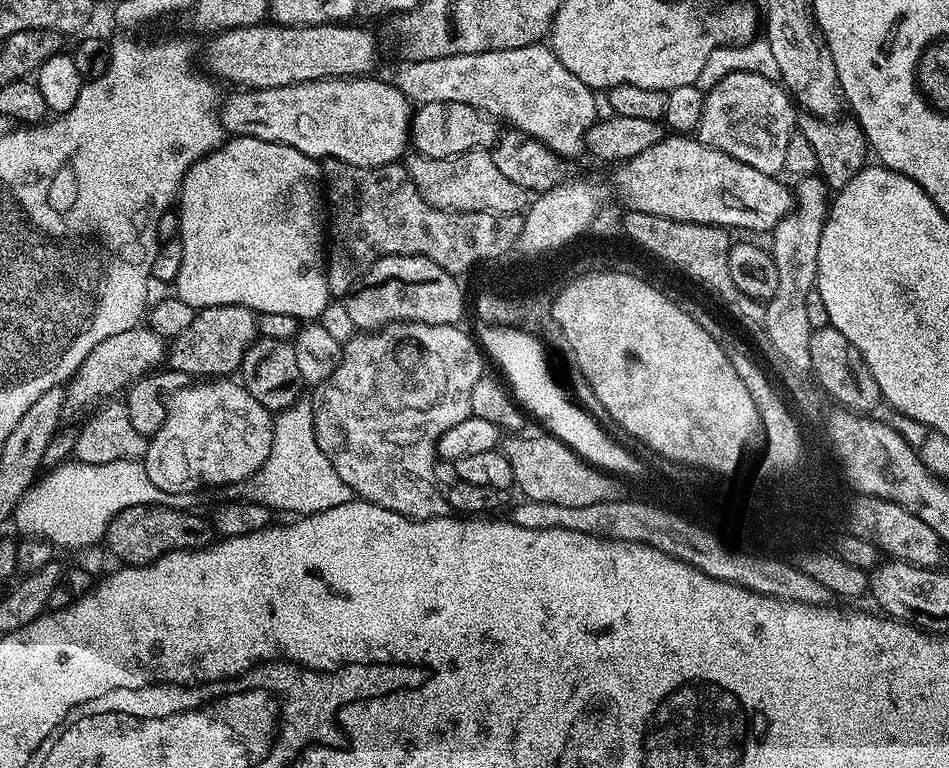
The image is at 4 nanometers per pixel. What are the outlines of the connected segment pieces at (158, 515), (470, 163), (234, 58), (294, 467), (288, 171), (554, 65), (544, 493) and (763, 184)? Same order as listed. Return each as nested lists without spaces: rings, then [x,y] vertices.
[[[161,504],[146,506],[130,506],[130,510],[122,510],[110,522],[103,543],[120,559],[124,566],[133,564],[149,564],[159,556],[171,552],[194,552],[203,550],[213,543],[214,529],[211,519],[195,516],[195,511],[183,508],[167,508]]]
[[[488,150],[464,152],[460,156],[446,158],[426,158],[412,154],[407,157],[406,167],[408,178],[414,182],[418,194],[422,194],[430,206],[447,212],[520,214],[530,203],[528,189],[503,176],[502,170],[494,166],[494,158]]]
[[[261,22],[228,28],[217,32],[208,44],[208,64],[217,77],[236,84],[241,89],[277,88],[315,80],[336,80],[340,76],[362,76],[371,73],[376,64],[376,40],[364,28],[355,28],[352,22],[333,22],[318,26],[286,26],[275,22]]]
[[[301,398],[275,413],[270,458],[266,458],[255,474],[243,481],[243,488],[243,499],[266,506],[276,514],[293,512],[291,515],[296,518],[334,510],[334,506],[342,506],[354,499],[350,486],[338,478],[338,470],[334,470],[330,458],[322,454],[314,438],[311,399]]]
[[[232,136],[219,148],[206,154],[188,168],[178,197],[178,239],[182,242],[182,266],[174,282],[174,294],[194,309],[240,304],[259,314],[290,314],[297,322],[319,321],[322,310],[330,303],[326,271],[326,200],[322,195],[322,168],[313,157],[302,154],[294,146],[270,142],[253,136]]]
[[[543,43],[482,54],[404,60],[390,80],[413,105],[446,102],[474,106],[486,116],[504,119],[515,131],[541,140],[561,158],[585,151],[584,135],[598,119],[597,93],[587,88],[582,78],[574,78]]]
[[[549,434],[524,435],[509,435],[502,444],[506,462],[510,462],[512,483],[517,489],[520,487],[521,497],[538,502],[558,503],[560,506],[578,507],[614,502],[625,495],[622,486],[624,484],[616,476],[588,464],[558,437]]]
[[[688,134],[665,135],[662,142],[650,146],[650,150],[642,150],[642,154],[623,161],[617,168],[620,168],[616,172],[620,200],[625,204],[625,209],[634,212],[691,224],[715,224],[718,228],[745,228],[748,232],[768,234],[794,207],[793,189],[789,185],[787,188],[779,175],[762,174],[762,170],[754,170],[754,166],[746,166],[746,162],[738,162],[738,158],[730,158],[730,154],[714,150]]]

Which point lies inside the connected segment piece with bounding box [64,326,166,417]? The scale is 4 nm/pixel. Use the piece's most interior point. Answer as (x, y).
(120, 360)

